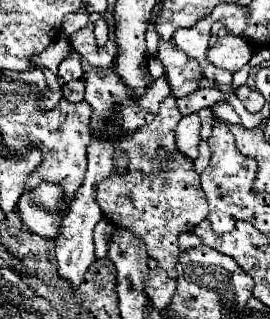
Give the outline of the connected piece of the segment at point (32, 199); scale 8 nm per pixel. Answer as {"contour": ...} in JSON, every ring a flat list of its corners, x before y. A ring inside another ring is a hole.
{"contour":[[38,183,32,191,22,193,16,211,30,231,54,239,60,235,64,219,64,189,54,183]]}

